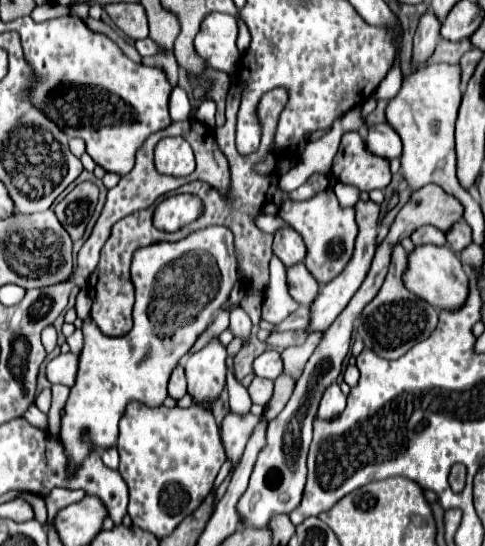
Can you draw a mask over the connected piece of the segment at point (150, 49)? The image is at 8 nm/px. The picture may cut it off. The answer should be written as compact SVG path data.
M147 37L147 39L137 39L135 41L135 49L139 51L139 55L141 57L145 57L145 55L155 55L157 53L157 45Z

